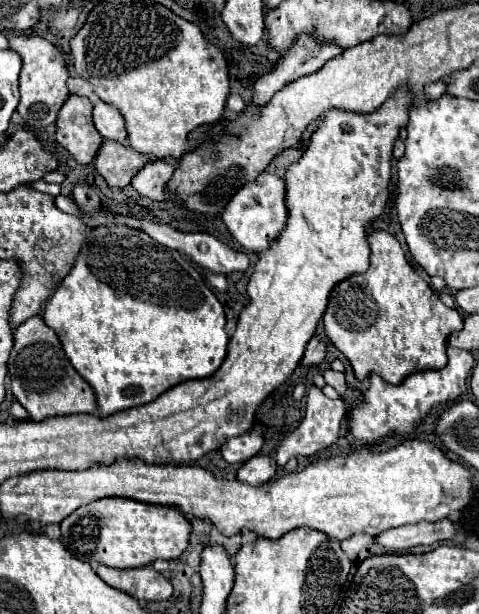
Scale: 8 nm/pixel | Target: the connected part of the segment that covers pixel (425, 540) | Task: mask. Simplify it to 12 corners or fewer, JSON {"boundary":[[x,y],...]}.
{"boundary":[[406,524],[376,536],[386,552],[402,552],[414,546],[430,546],[450,540],[454,524]]}

